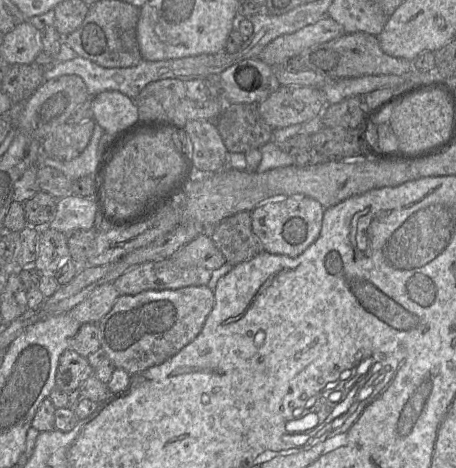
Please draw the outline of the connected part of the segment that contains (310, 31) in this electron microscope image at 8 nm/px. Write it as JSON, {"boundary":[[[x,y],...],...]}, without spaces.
{"boundary":[[[327,17],[294,33],[277,37],[262,50],[257,58],[270,66],[283,65],[305,49],[344,34],[346,34],[344,27]]]}

